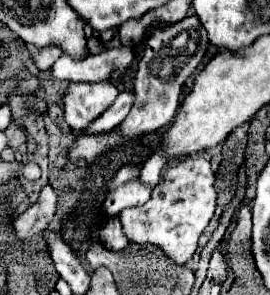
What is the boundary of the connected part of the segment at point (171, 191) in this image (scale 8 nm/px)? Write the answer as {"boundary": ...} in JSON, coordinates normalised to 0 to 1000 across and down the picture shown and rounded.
{"boundary":[[[707,525],[626,559],[596,600],[596,620],[559,647],[559,675],[537,695],[478,702],[441,722],[470,810],[485,824],[589,831],[648,892],[685,898],[722,858],[730,817],[796,722],[804,647],[789,620],[789,573],[744,525]]]}

